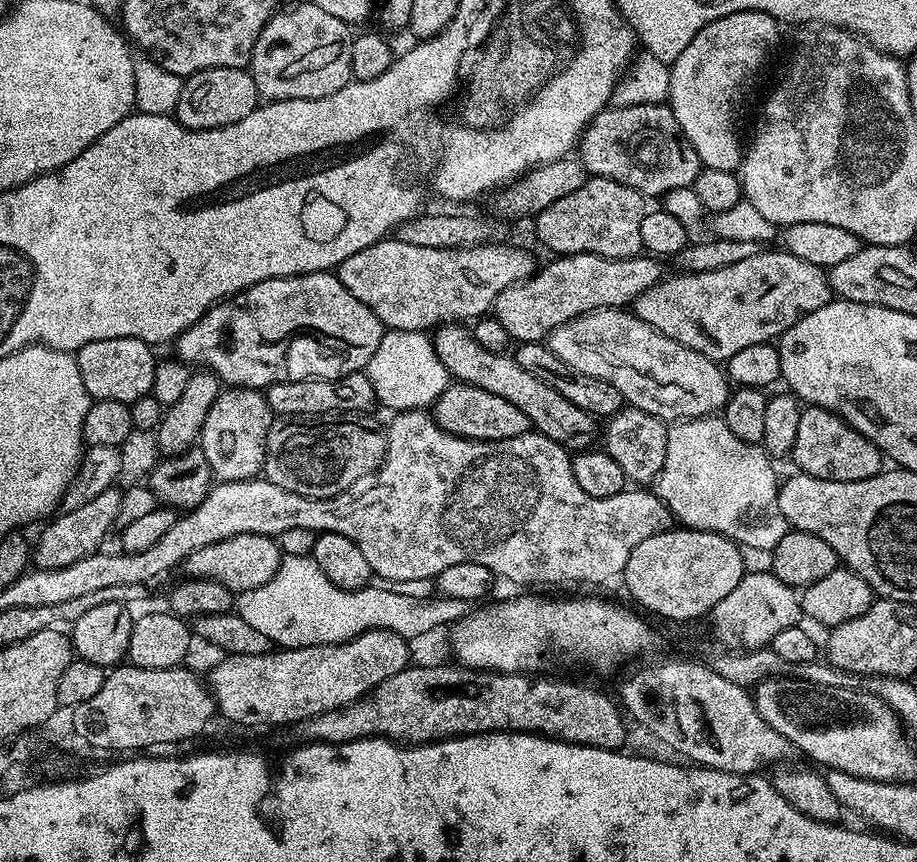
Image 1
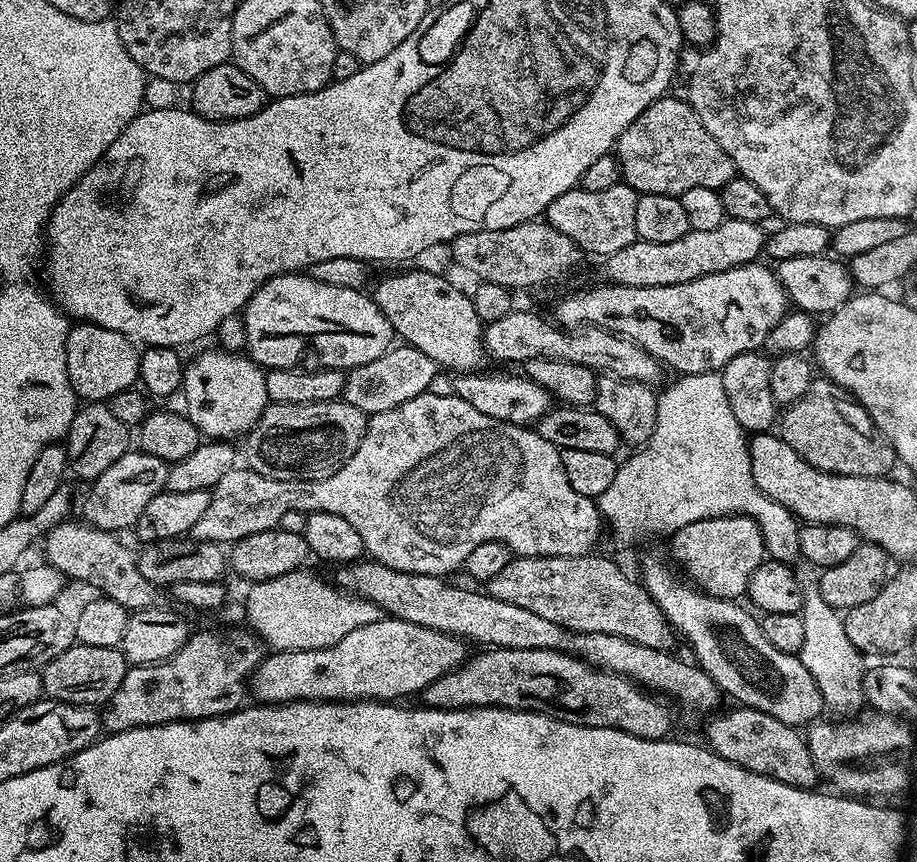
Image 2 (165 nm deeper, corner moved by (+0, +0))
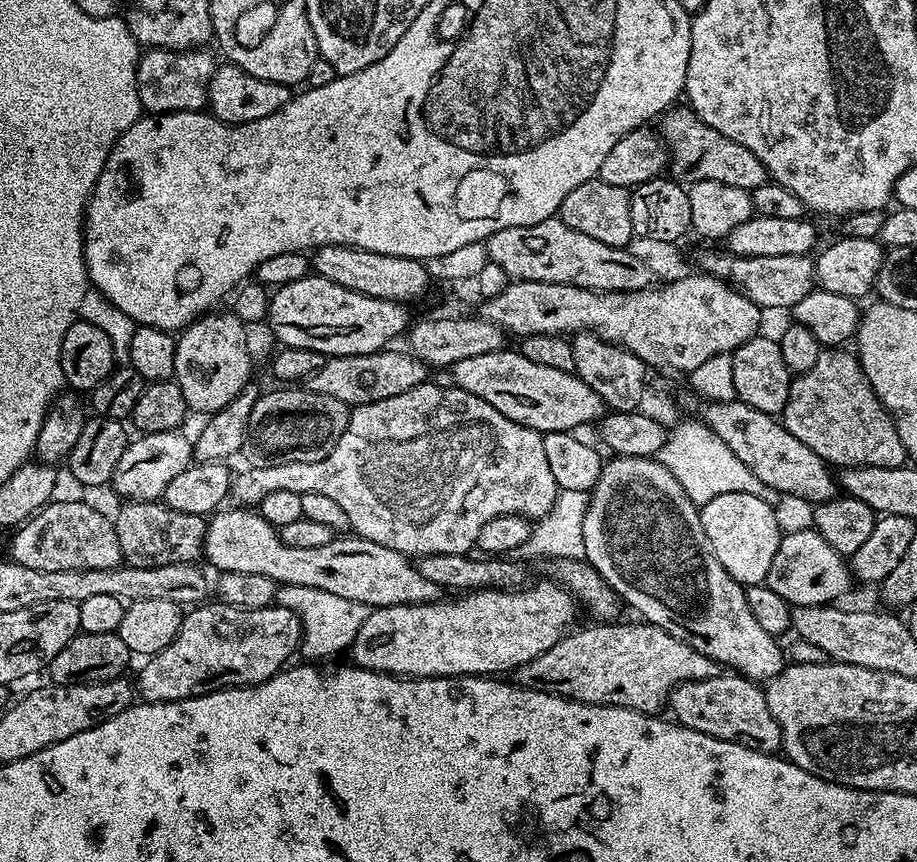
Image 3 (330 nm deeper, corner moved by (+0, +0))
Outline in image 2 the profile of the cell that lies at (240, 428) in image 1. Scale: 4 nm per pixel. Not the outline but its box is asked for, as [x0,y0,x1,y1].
[182,346,269,441]

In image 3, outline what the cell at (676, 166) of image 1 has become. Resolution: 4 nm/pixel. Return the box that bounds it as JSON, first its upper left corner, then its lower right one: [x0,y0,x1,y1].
[658,107,770,193]

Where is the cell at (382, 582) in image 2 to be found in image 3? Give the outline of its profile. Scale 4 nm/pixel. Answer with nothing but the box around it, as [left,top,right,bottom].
[203,506,442,610]

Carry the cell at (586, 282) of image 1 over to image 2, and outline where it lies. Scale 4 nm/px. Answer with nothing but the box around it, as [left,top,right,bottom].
[601,218,765,286]

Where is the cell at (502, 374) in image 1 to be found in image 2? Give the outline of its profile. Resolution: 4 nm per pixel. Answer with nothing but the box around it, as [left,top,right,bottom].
[370,268,485,374]

